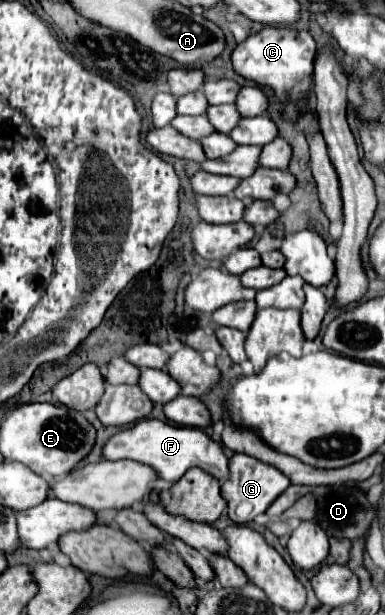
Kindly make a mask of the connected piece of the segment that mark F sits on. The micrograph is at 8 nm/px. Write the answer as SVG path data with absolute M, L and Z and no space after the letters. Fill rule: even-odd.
M144 418L136 422L132 428L126 428L122 432L116 432L110 436L102 448L102 458L104 460L134 460L140 464L148 464L150 468L156 470L160 478L166 482L180 480L188 468L202 468L220 482L228 478L228 458L222 452L222 446L216 444L212 438L208 438L202 430L198 428L182 428L182 426L170 426L160 420Z

